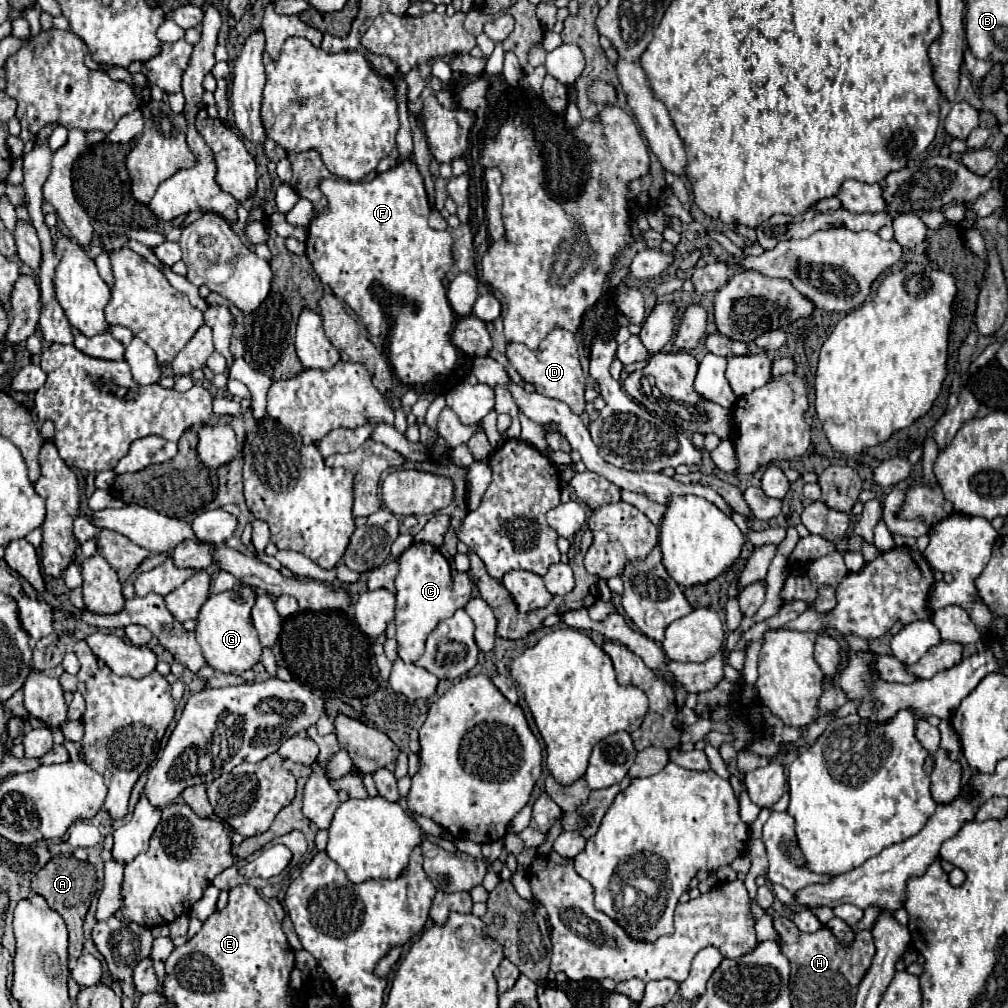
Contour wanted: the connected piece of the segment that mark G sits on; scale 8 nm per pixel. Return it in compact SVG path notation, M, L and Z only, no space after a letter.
M241 583L229 591L209 595L205 605L201 607L195 637L201 645L201 653L207 665L211 665L213 669L221 673L241 675L261 659L261 643L251 623L251 607L255 605L255 595L257 593L253 591L253 587Z

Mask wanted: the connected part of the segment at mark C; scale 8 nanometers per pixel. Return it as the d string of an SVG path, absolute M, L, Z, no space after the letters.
M413 543L399 555L397 563L397 653L403 661L413 663L419 659L419 655L423 655L427 635L437 627L437 623L465 607L465 603L471 599L473 585L466 572L458 572L457 577L451 577L447 559L437 547L431 547L431 543Z

